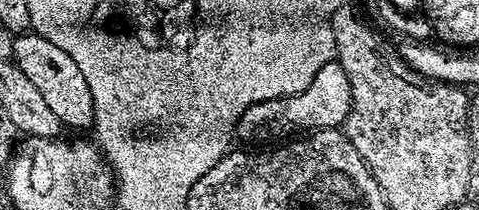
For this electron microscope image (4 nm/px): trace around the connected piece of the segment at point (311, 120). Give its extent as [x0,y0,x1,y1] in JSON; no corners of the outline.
[237,60,351,144]

